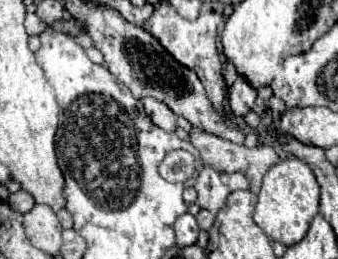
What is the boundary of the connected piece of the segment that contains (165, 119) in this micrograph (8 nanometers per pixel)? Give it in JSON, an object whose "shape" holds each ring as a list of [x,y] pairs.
{"shape":[[[142,98],[142,104],[146,108],[146,114],[150,116],[150,120],[160,126],[162,130],[174,130],[176,128],[176,114],[164,104],[164,102],[158,102],[154,98]]]}

